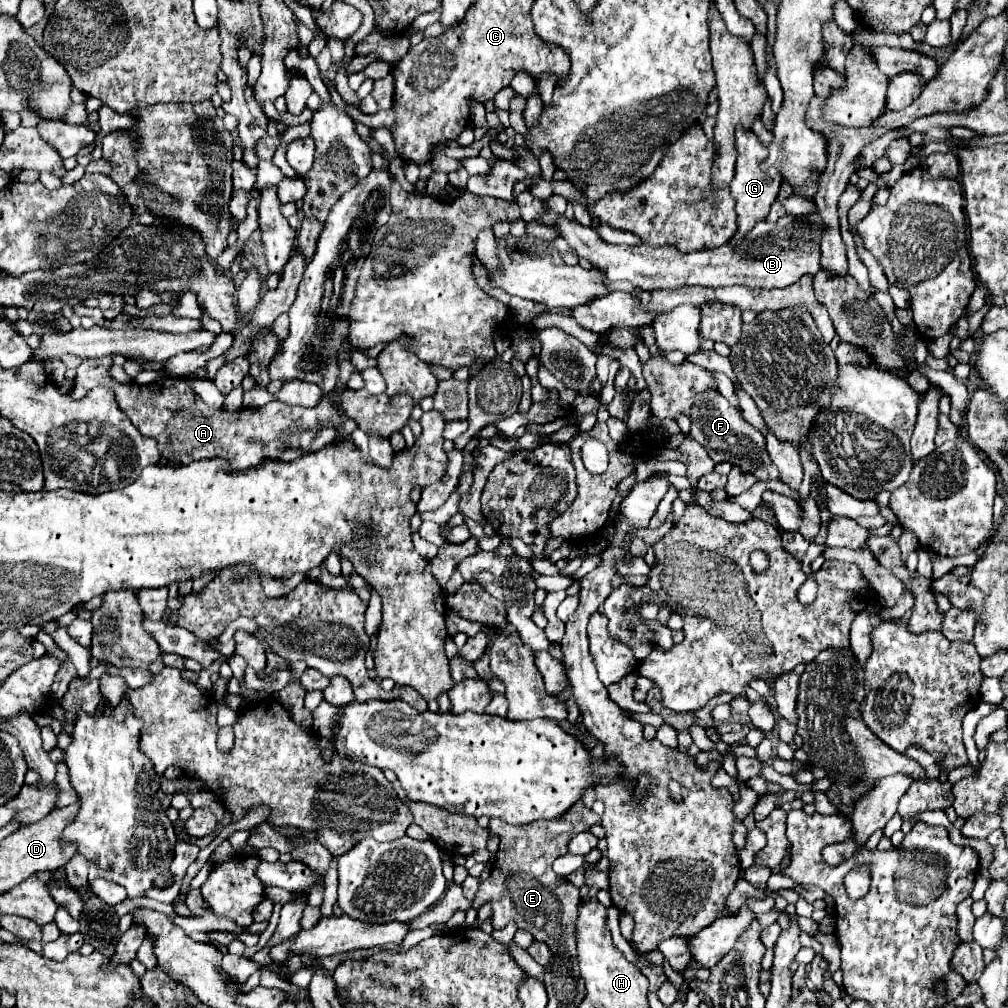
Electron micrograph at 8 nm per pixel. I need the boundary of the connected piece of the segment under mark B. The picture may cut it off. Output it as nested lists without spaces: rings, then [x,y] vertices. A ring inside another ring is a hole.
[[[818,214],[808,216],[782,216],[776,224],[760,222],[756,224],[744,240],[738,244],[724,244],[712,250],[700,250],[684,254],[672,246],[614,246],[606,244],[592,232],[590,226],[582,226],[576,220],[566,220],[564,216],[556,222],[562,238],[586,258],[592,268],[606,272],[610,280],[628,280],[640,290],[666,290],[684,286],[746,286],[746,288],[780,288],[790,286],[804,274],[816,274],[820,270],[820,236],[824,226]]]

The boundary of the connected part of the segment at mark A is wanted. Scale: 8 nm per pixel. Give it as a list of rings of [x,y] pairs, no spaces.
[[[102,356],[96,360],[82,360],[78,366],[74,386],[70,396],[80,400],[94,386],[106,386],[114,392],[120,410],[130,418],[130,422],[140,430],[140,434],[154,438],[158,442],[158,450],[164,458],[176,458],[180,464],[204,460],[204,458],[222,458],[234,470],[244,470],[260,464],[264,458],[276,458],[286,448],[300,446],[308,452],[308,446],[316,438],[316,422],[330,418],[332,426],[342,424],[340,412],[336,412],[336,404],[330,406],[330,398],[338,400],[338,392],[322,396],[316,408],[288,406],[282,402],[270,402],[262,408],[242,408],[240,412],[228,412],[224,408],[210,408],[202,402],[202,398],[190,388],[186,380],[180,380],[178,388],[162,388],[162,386],[136,386],[136,384],[120,384],[110,378],[108,368],[112,366],[112,358]]]

